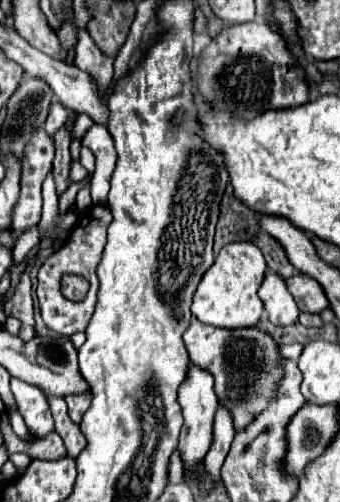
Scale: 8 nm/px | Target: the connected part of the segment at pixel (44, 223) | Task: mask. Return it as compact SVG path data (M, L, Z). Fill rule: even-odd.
M53 168L42 183L42 197L44 197L44 207L42 207L42 219L38 225L40 235L56 239L64 229L74 227L74 221L70 213L64 213L64 215L58 213L58 195L54 193Z

